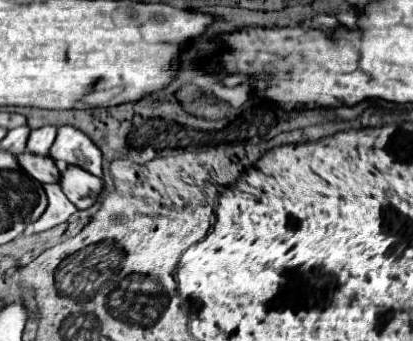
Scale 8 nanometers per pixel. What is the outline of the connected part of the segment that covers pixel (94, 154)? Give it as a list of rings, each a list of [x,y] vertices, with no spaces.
[[[62,125],[50,149],[50,157],[68,165],[80,165],[92,175],[102,177],[102,151],[86,133],[72,125]]]

